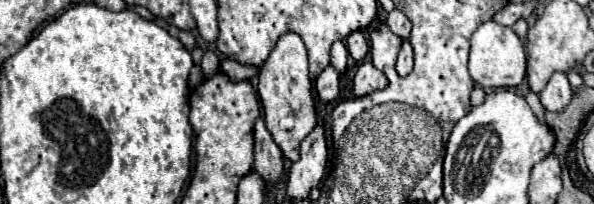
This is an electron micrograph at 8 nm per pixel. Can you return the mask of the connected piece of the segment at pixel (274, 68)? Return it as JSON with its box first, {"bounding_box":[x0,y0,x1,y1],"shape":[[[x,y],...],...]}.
{"bounding_box":[258,32,316,162],"shape":[[[286,32],[278,38],[258,76],[258,96],[264,108],[266,128],[274,142],[280,146],[284,158],[296,162],[300,158],[300,144],[316,126],[316,108],[312,94],[312,80],[308,76],[308,54],[302,38],[294,32]]]}

